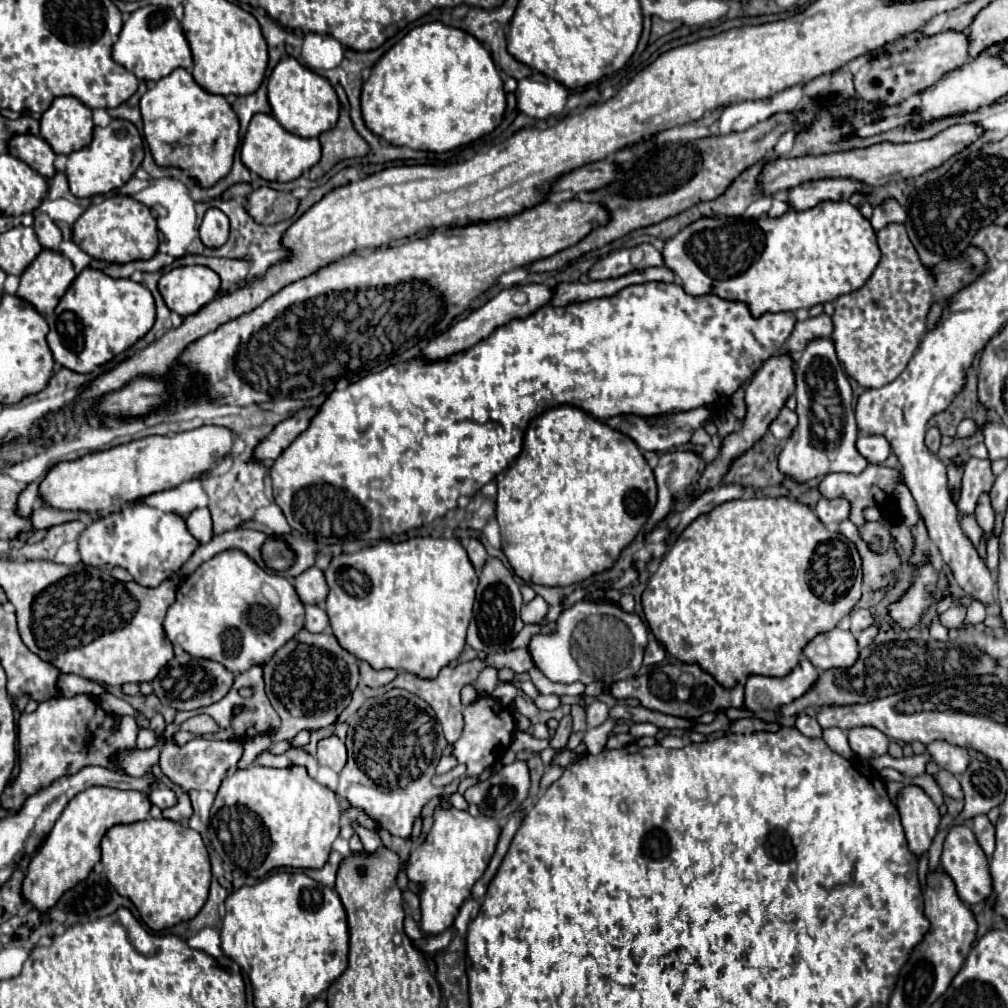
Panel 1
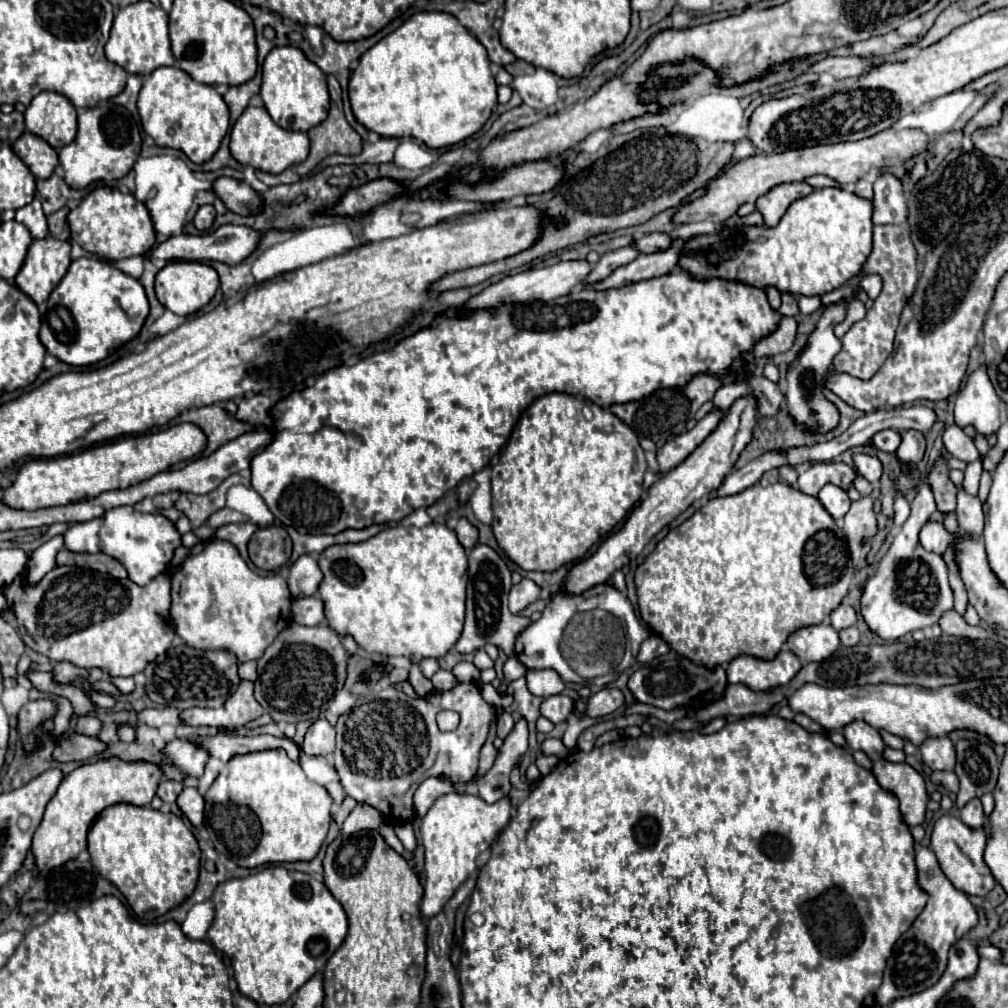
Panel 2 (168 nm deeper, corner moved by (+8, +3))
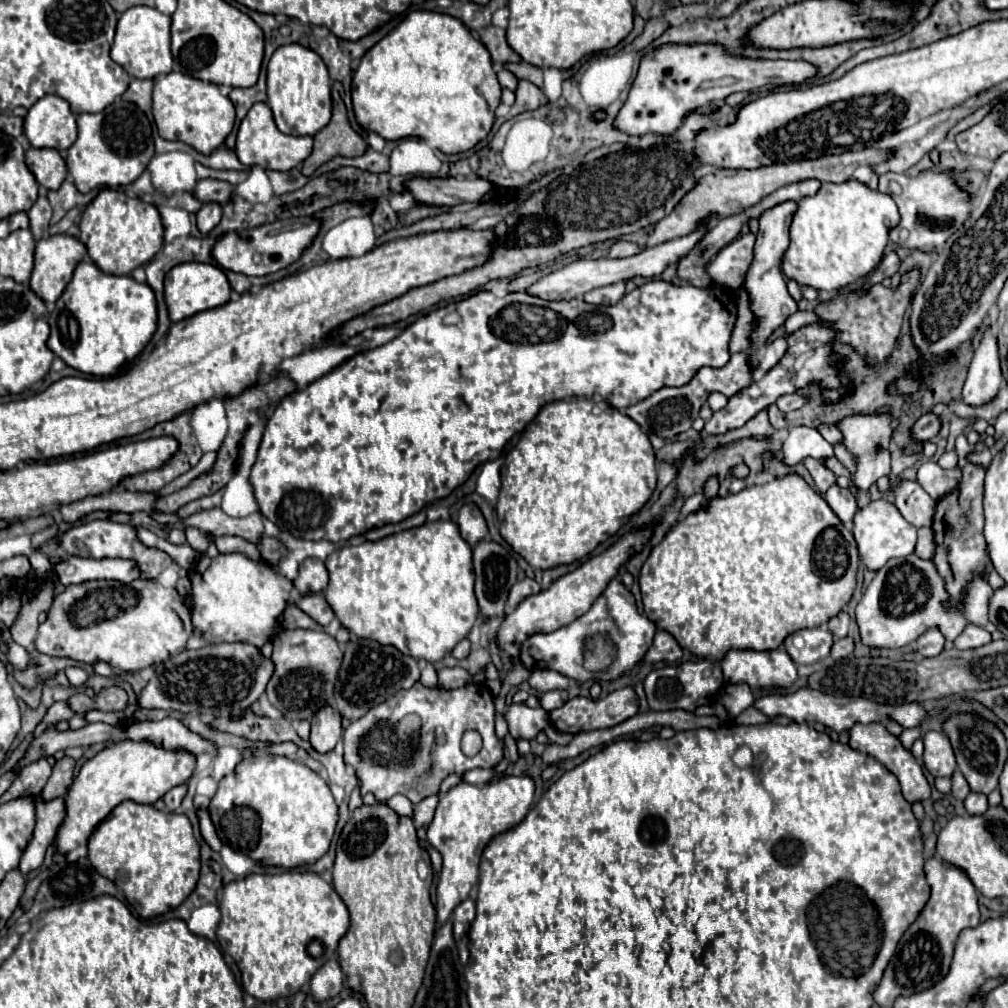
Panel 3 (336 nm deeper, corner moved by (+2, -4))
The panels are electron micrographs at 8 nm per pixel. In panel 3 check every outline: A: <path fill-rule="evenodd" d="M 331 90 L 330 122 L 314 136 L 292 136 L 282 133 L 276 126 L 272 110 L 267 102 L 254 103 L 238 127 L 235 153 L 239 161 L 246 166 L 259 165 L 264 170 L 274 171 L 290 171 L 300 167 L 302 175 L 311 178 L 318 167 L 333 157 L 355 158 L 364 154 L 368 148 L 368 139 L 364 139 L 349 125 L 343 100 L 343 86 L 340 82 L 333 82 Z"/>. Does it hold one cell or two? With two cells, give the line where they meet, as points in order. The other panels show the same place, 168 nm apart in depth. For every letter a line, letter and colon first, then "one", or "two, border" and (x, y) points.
A: two, border (313, 136), (311, 153), (300, 166)

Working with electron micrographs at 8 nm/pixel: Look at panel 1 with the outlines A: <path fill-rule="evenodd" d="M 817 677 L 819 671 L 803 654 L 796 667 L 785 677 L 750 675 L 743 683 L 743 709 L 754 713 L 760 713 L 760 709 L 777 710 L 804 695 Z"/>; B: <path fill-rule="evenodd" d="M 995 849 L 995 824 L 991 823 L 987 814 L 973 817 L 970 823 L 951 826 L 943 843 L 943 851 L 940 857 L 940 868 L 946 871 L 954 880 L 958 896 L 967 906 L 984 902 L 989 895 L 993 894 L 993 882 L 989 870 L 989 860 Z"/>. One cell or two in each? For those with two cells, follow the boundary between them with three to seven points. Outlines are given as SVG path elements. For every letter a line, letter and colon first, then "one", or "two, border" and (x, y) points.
A: one
B: two, border (970, 823), (970, 828), (979, 846), (989, 859)

